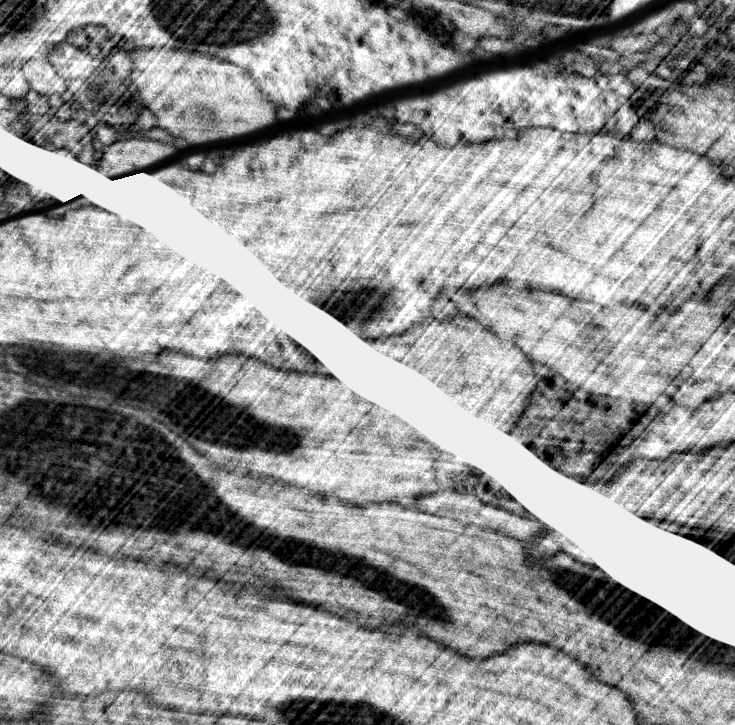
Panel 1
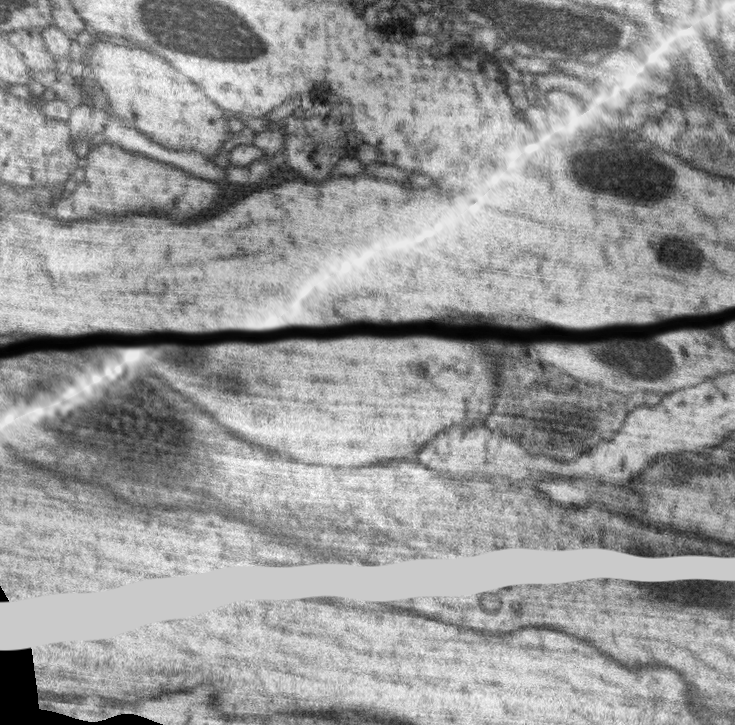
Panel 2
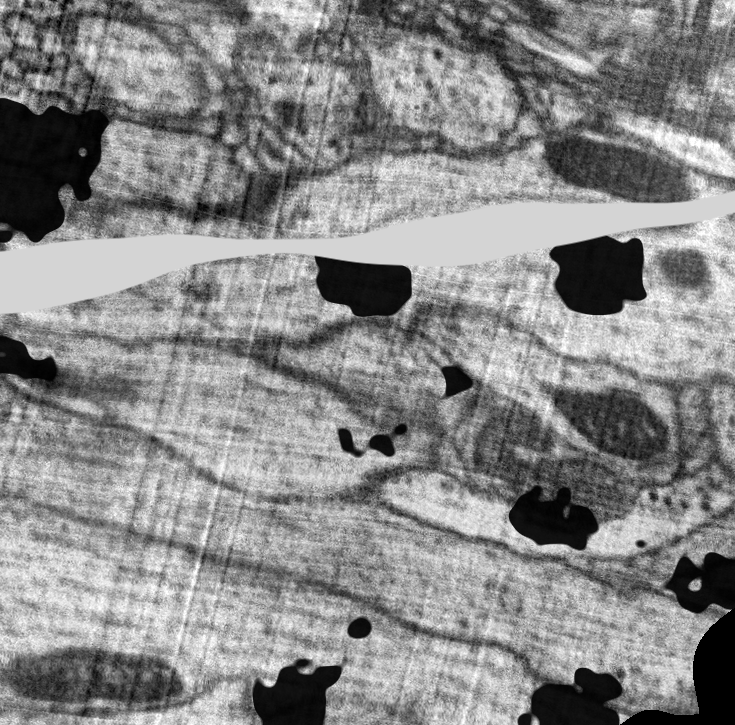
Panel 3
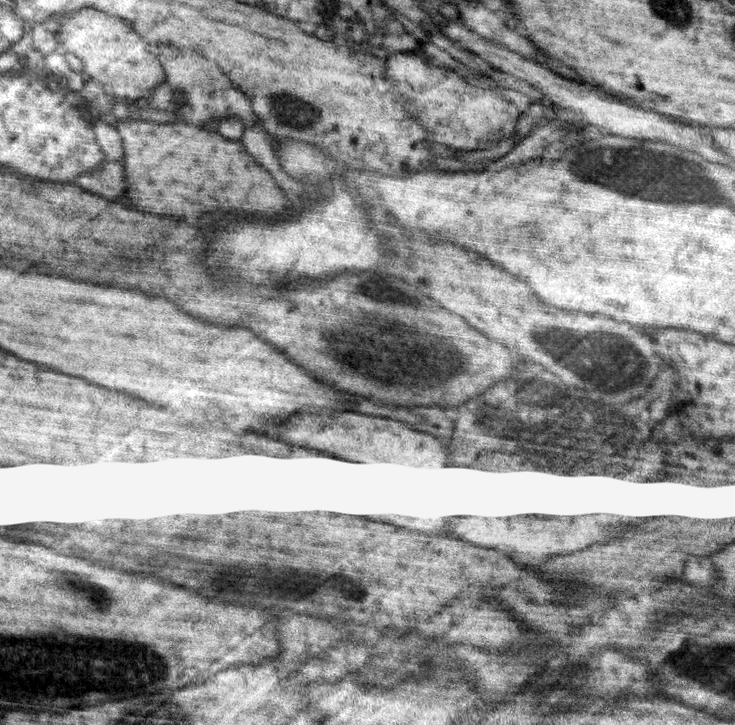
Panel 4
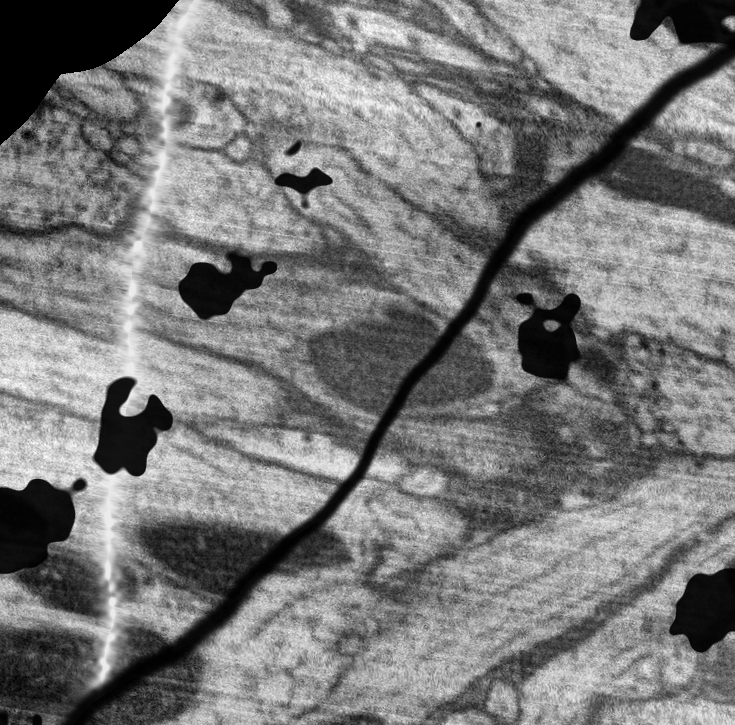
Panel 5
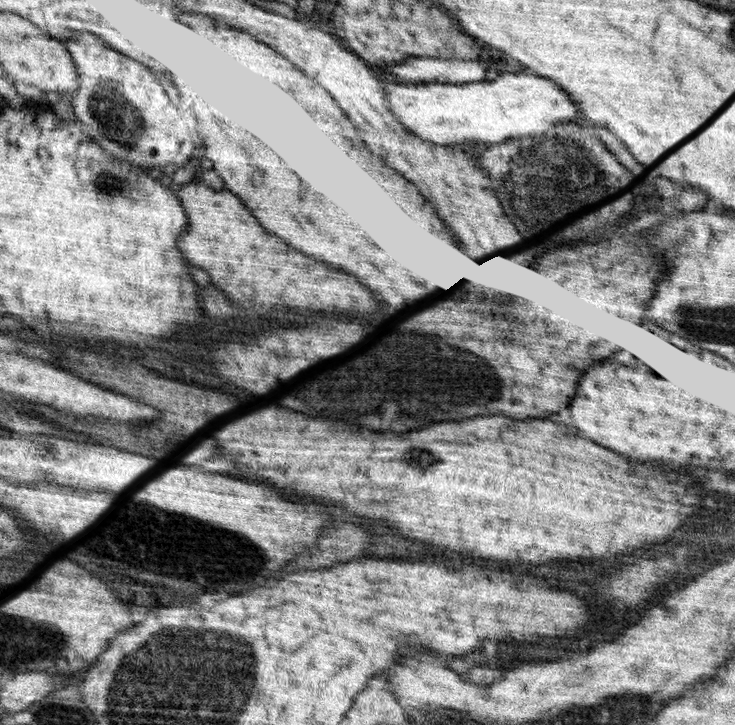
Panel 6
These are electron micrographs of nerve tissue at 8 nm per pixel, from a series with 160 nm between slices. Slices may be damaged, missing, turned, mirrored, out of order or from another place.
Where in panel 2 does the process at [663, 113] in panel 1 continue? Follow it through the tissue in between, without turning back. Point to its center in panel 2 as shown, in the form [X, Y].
[712, 144]

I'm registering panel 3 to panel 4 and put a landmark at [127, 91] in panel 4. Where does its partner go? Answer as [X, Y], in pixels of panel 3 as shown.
[124, 95]

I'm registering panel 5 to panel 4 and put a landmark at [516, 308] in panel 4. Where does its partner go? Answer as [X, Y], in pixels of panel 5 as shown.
[504, 309]

